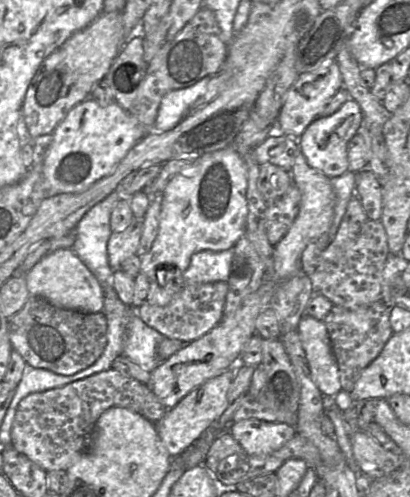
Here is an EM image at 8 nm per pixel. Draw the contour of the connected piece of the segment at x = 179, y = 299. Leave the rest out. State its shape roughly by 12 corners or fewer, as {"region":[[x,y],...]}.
{"region":[[226,281],[184,284],[168,305],[137,313],[190,343],[221,322]]}

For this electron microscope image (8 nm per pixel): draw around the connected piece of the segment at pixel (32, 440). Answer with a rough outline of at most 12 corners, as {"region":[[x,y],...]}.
{"region":[[109,369],[31,393],[11,446],[46,472],[86,450],[104,411],[142,415],[148,385]]}

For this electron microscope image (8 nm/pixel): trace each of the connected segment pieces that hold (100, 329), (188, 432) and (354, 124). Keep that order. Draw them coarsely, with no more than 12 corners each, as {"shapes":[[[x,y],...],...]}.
{"shapes":[[[30,297],[9,319],[27,366],[71,376],[107,343],[107,318]],[[235,370],[188,393],[155,423],[171,458],[219,417]],[[359,104],[315,119],[298,138],[310,167],[349,171],[348,143],[362,129]]]}

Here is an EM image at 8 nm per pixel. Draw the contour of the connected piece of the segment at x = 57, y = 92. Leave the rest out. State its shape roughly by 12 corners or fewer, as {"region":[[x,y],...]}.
{"region":[[103,11],[42,62],[22,120],[39,151],[124,45]]}

